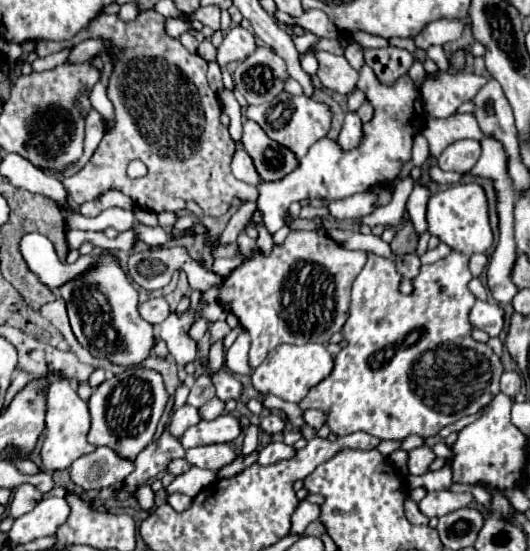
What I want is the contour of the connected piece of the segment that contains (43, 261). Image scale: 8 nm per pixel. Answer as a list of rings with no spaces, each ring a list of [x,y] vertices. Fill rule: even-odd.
[[[40,233],[24,235],[20,247],[30,271],[36,273],[38,279],[50,289],[60,289],[60,285],[66,285],[72,277],[80,277],[80,273],[86,273],[92,265],[96,265],[94,255],[78,257],[74,265],[60,263],[52,243]]]

